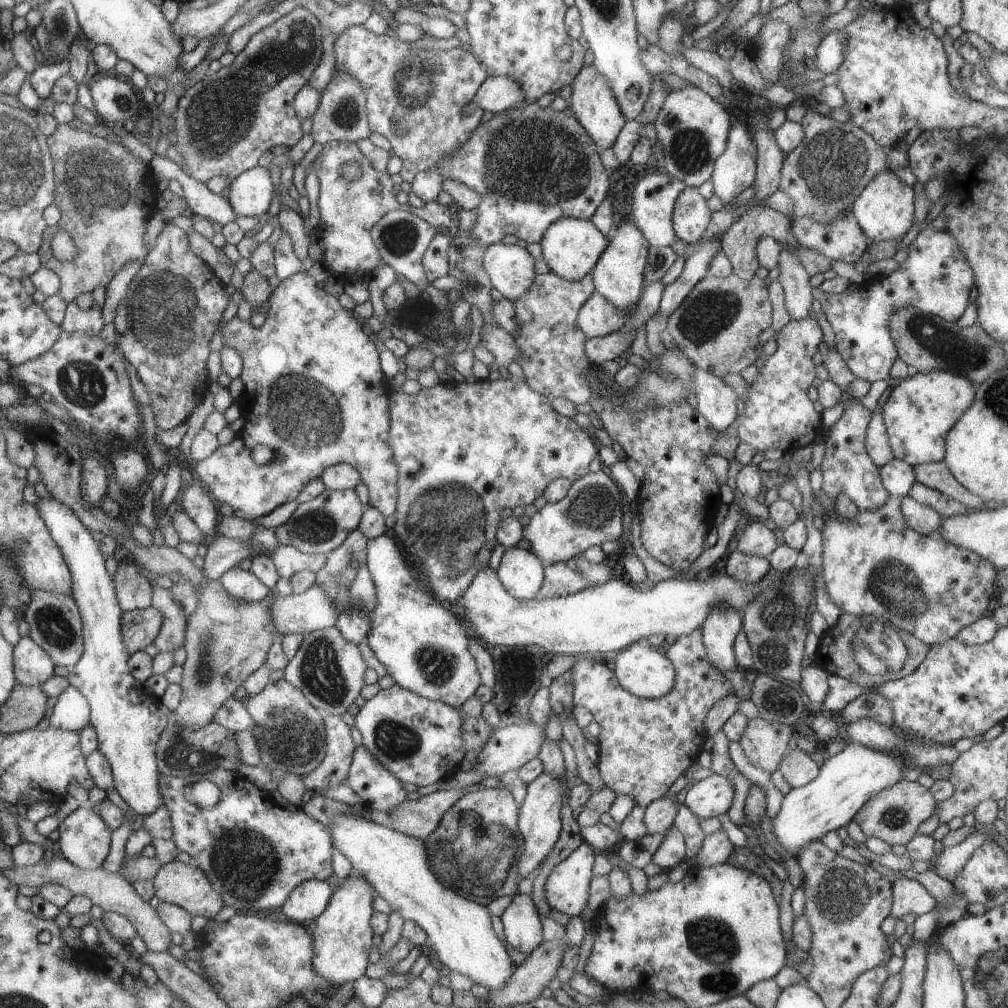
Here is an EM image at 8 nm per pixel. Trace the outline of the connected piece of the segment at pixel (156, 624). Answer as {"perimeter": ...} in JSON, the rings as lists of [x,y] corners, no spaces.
{"perimeter":[[[150,605],[145,609],[123,611],[121,616],[122,638],[127,651],[143,651],[157,636],[163,616]]]}

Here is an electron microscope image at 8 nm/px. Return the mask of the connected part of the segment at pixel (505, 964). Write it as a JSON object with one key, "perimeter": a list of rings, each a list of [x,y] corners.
{"perimeter":[[[337,814],[335,818],[333,818],[333,822],[331,822],[331,826],[328,828],[332,848],[335,850],[339,850],[347,860],[351,863],[352,870],[354,874],[361,874],[369,884],[371,884],[374,890],[377,892],[378,896],[381,897],[389,907],[391,907],[391,912],[395,912],[401,916],[401,919],[411,920],[415,922],[415,925],[418,925],[427,936],[428,944],[435,951],[435,954],[439,958],[441,964],[445,965],[449,971],[454,971],[455,973],[461,974],[465,976],[471,983],[477,984],[479,986],[485,987],[488,991],[500,990],[500,986],[503,986],[507,983],[507,980],[511,977],[513,973],[514,966],[507,955],[507,950],[505,950],[505,943],[499,940],[497,936],[493,933],[491,928],[491,920],[489,912],[486,910],[485,906],[480,906],[479,904],[475,904],[475,902],[470,902],[469,900],[465,900],[461,898],[461,896],[455,894],[455,891],[451,888],[451,886],[442,885],[442,881],[437,877],[438,873],[434,870],[434,856],[430,855],[429,852],[426,852],[425,846],[423,845],[422,838],[412,838],[395,830],[386,828],[385,826],[373,824],[373,822],[369,822],[369,820],[363,820],[363,818],[359,818],[359,816],[353,816],[353,814]]]}

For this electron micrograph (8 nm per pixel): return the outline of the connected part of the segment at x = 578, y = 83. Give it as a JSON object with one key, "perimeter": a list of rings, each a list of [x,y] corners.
{"perimeter":[[[592,64],[590,66],[584,65],[570,86],[572,90],[568,99],[568,112],[579,122],[579,125],[585,130],[596,147],[611,148],[626,120],[620,114],[605,78],[592,68]]]}

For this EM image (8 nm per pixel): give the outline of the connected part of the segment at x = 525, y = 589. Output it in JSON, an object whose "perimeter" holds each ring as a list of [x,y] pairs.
{"perimeter":[[[510,547],[494,574],[512,597],[534,599],[543,583],[544,564],[533,551]]]}

